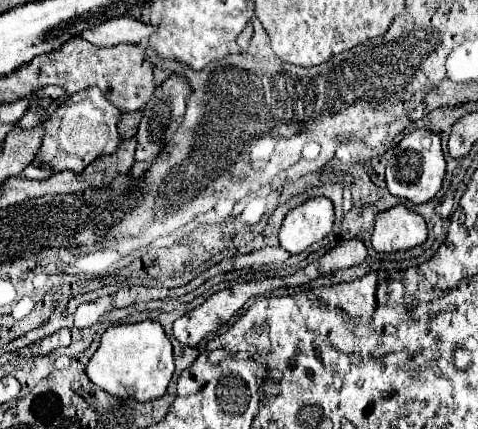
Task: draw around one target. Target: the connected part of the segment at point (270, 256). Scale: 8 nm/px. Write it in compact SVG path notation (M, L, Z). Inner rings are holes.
M265 247L247 255L237 255L233 257L233 267L243 269L243 267L257 267L257 265L269 265L269 263L285 263L289 259L289 253L281 247Z

